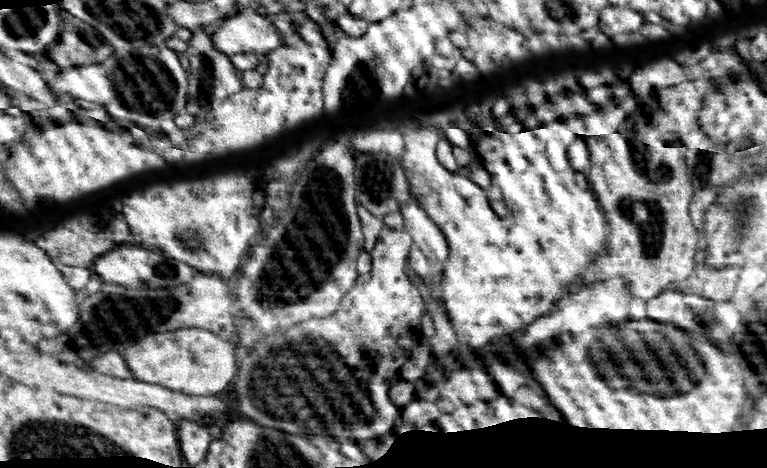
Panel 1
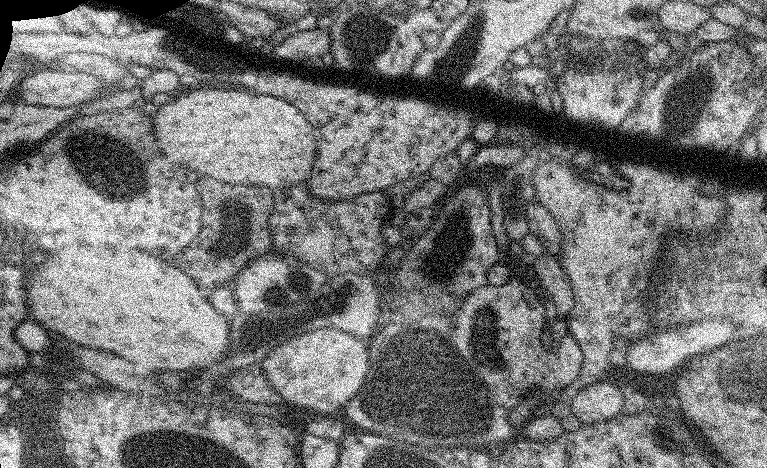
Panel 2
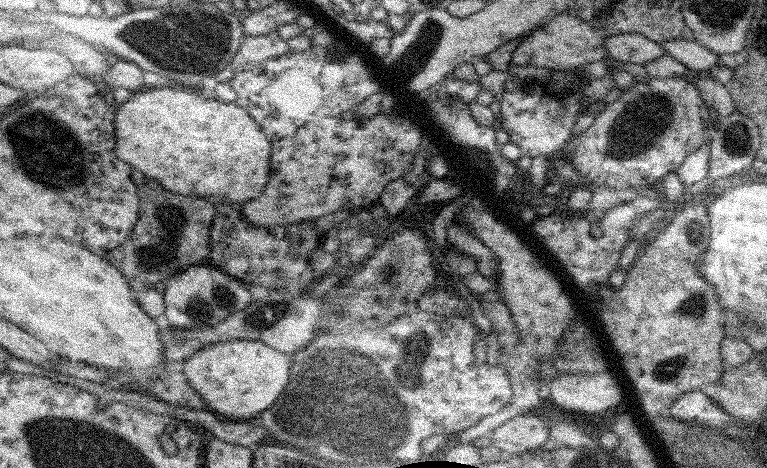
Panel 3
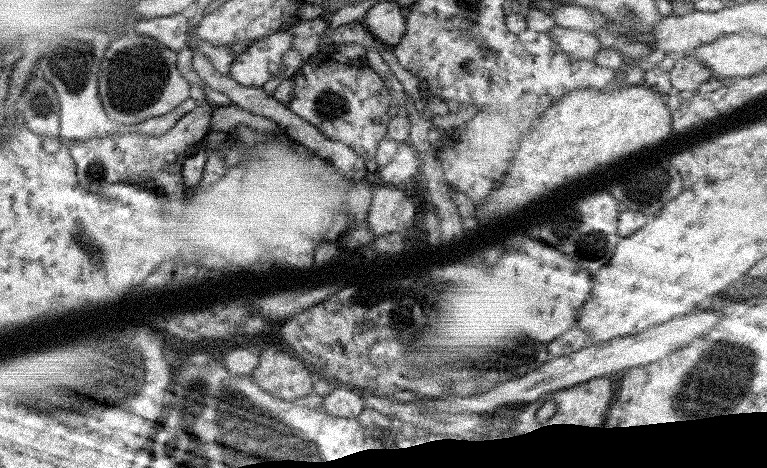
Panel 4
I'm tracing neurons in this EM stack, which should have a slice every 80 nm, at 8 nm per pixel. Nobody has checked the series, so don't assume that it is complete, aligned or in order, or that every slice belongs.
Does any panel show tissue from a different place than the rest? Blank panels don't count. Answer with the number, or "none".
none

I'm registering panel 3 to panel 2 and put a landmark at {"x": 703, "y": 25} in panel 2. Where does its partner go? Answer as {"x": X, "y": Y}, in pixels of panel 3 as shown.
{"x": 659, "y": 64}

